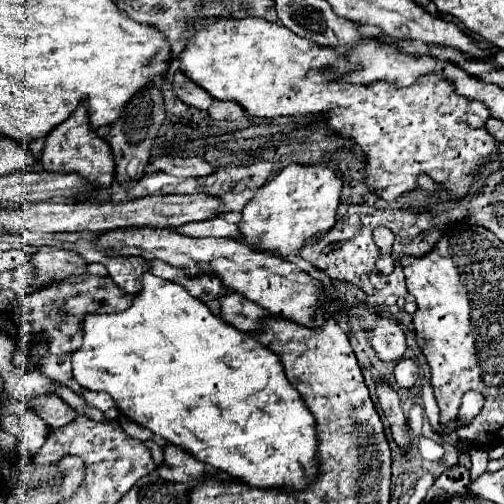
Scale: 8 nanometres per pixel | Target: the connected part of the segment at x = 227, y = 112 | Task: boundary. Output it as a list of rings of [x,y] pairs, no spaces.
[[[213,101],[213,105],[207,111],[213,119],[229,119],[229,121],[239,119],[239,117],[245,115],[243,107],[239,107],[233,101]]]

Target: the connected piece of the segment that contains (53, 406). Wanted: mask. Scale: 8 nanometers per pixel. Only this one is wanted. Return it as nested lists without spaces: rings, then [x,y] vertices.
[[[47,395],[45,399],[47,399],[47,403],[45,403],[43,411],[39,413],[39,417],[41,417],[49,427],[59,429],[59,427],[63,427],[63,425],[69,425],[71,419],[77,417],[75,409],[71,409],[61,397],[57,397],[57,395]]]

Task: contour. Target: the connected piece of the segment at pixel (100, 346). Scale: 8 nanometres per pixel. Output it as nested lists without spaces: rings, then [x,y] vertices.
[[[145,273],[143,279],[143,289],[141,293],[137,293],[133,297],[133,303],[127,311],[123,311],[121,315],[87,315],[83,321],[83,345],[79,351],[71,353],[71,363],[73,363],[73,377],[77,379],[77,383],[89,391],[105,391],[109,393],[121,415],[125,415],[127,419],[147,427],[149,431],[153,431],[155,435],[163,437],[165,441],[169,441],[171,445],[177,445],[181,449],[185,449],[187,453],[195,455],[195,459],[199,459],[201,463],[207,463],[211,467],[215,467],[217,471],[227,473],[229,477],[249,485],[249,487],[259,487],[259,489],[285,489],[285,491],[305,491],[311,487],[311,483],[319,477],[319,459],[317,459],[317,421],[311,415],[309,407],[305,405],[305,401],[301,399],[299,391],[287,383],[285,371],[283,371],[283,363],[279,361],[279,357],[267,349],[265,345],[261,345],[255,335],[247,335],[231,325],[227,325],[221,317],[215,317],[209,307],[195,299],[193,295],[187,293],[185,287],[155,277],[151,273]]]

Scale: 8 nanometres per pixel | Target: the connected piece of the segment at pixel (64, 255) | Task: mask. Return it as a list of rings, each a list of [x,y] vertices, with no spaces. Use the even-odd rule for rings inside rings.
[[[39,247],[33,255],[33,267],[39,283],[53,283],[69,275],[87,273],[87,261],[79,253],[57,247]]]

